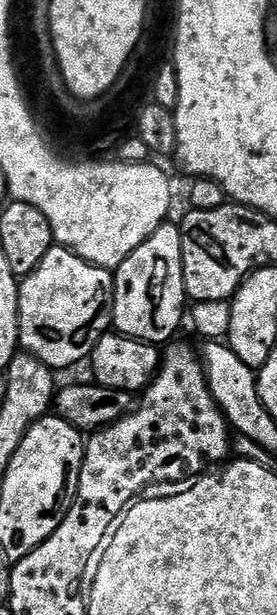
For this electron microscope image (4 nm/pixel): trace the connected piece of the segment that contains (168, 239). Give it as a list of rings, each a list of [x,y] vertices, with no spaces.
[[[169,220],[151,234],[124,263],[114,271],[112,297],[112,326],[115,333],[140,342],[168,344],[177,337],[180,321],[185,321],[186,295],[184,265],[182,264],[182,236],[179,225]]]

